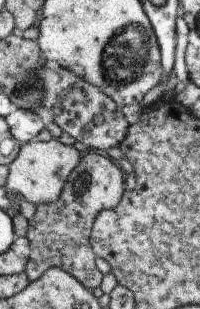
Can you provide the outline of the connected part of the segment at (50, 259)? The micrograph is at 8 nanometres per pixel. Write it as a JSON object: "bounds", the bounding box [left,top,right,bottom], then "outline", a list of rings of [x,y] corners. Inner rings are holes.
{"bounds":[25,153,126,291],"outline":[[[90,153],[81,159],[81,164],[74,168],[73,175],[70,176],[61,198],[55,203],[40,206],[33,218],[29,220],[29,231],[26,237],[32,245],[32,253],[25,274],[30,278],[31,282],[42,279],[42,276],[50,268],[59,267],[65,269],[68,273],[72,273],[89,290],[93,291],[94,288],[100,287],[104,276],[96,266],[96,258],[98,256],[91,244],[93,227],[100,212],[116,208],[118,204],[121,204],[120,200],[124,197],[124,190],[126,190],[124,186],[126,186],[124,172],[112,162],[112,159],[108,160],[102,154]]]}

